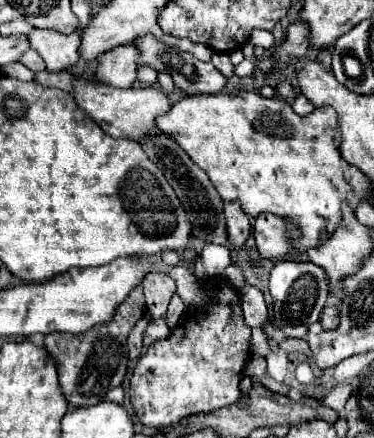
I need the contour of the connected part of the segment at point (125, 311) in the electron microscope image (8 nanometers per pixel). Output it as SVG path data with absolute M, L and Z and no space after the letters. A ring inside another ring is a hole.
M142 286L134 288L134 292L118 306L116 316L102 326L94 326L90 332L74 336L74 334L48 334L44 338L44 348L58 368L58 382L64 398L74 408L88 408L106 398L106 392L120 386L126 370L128 370L128 348L126 338L134 324L146 310Z

